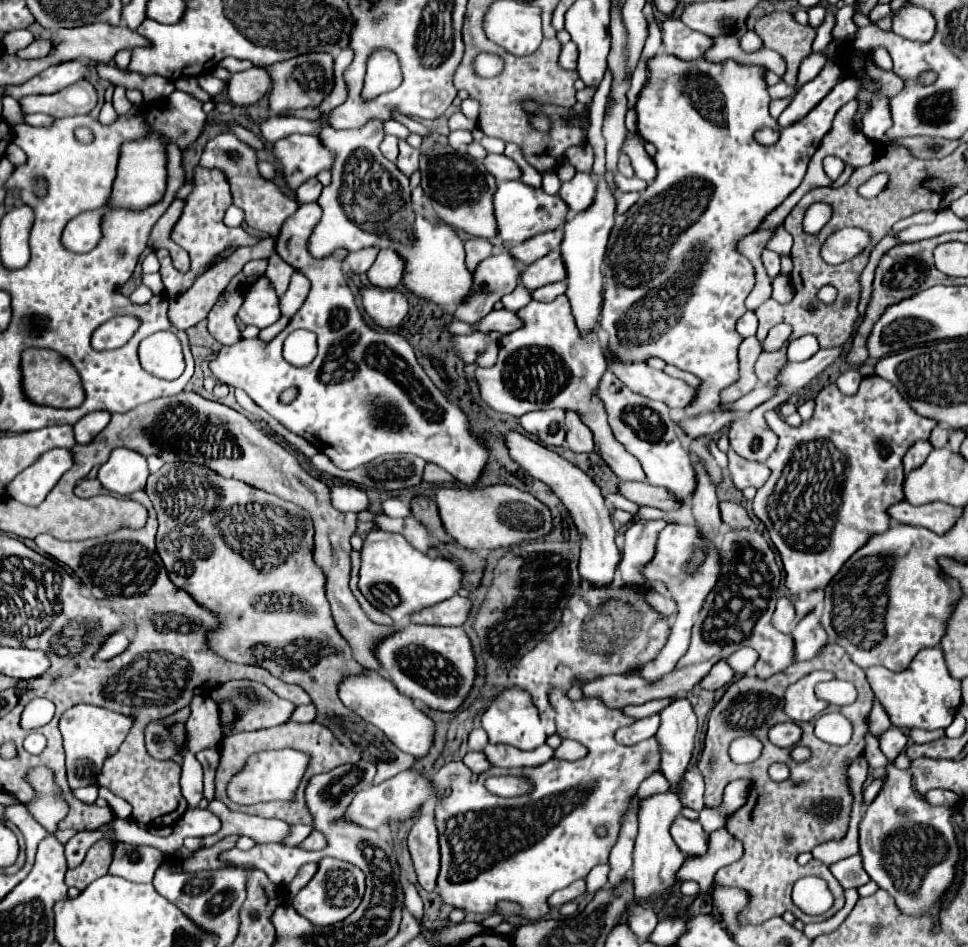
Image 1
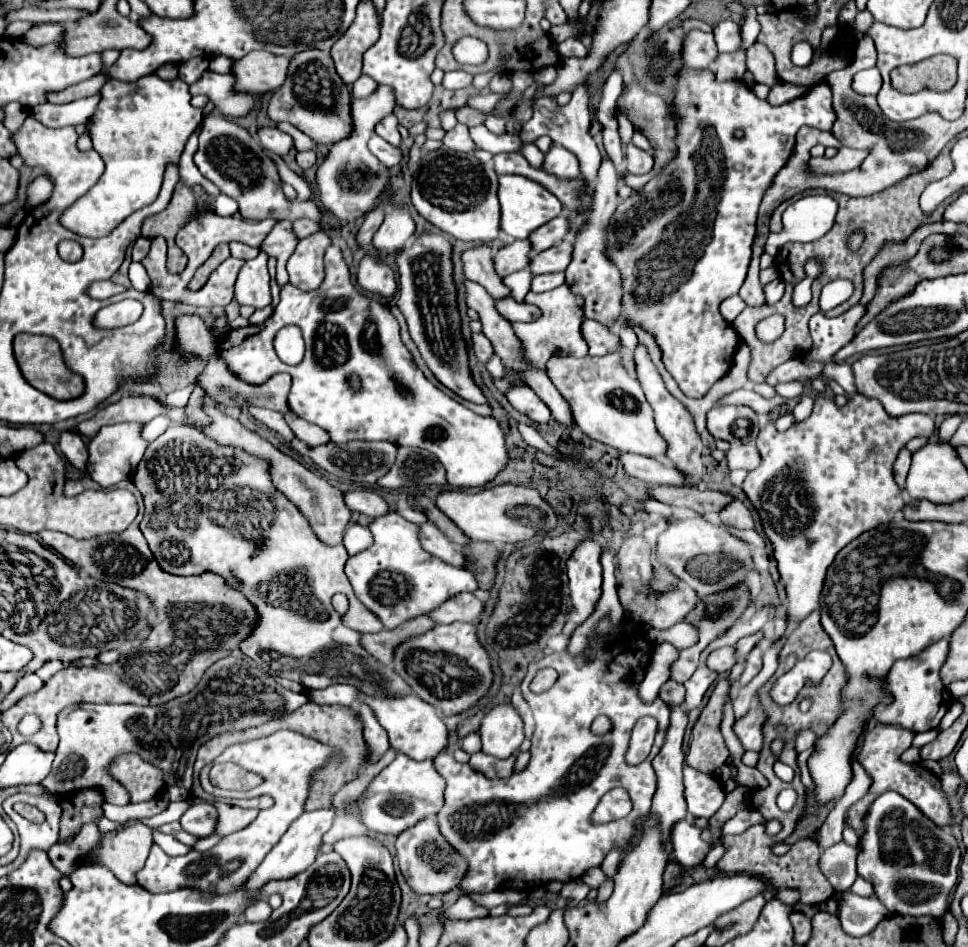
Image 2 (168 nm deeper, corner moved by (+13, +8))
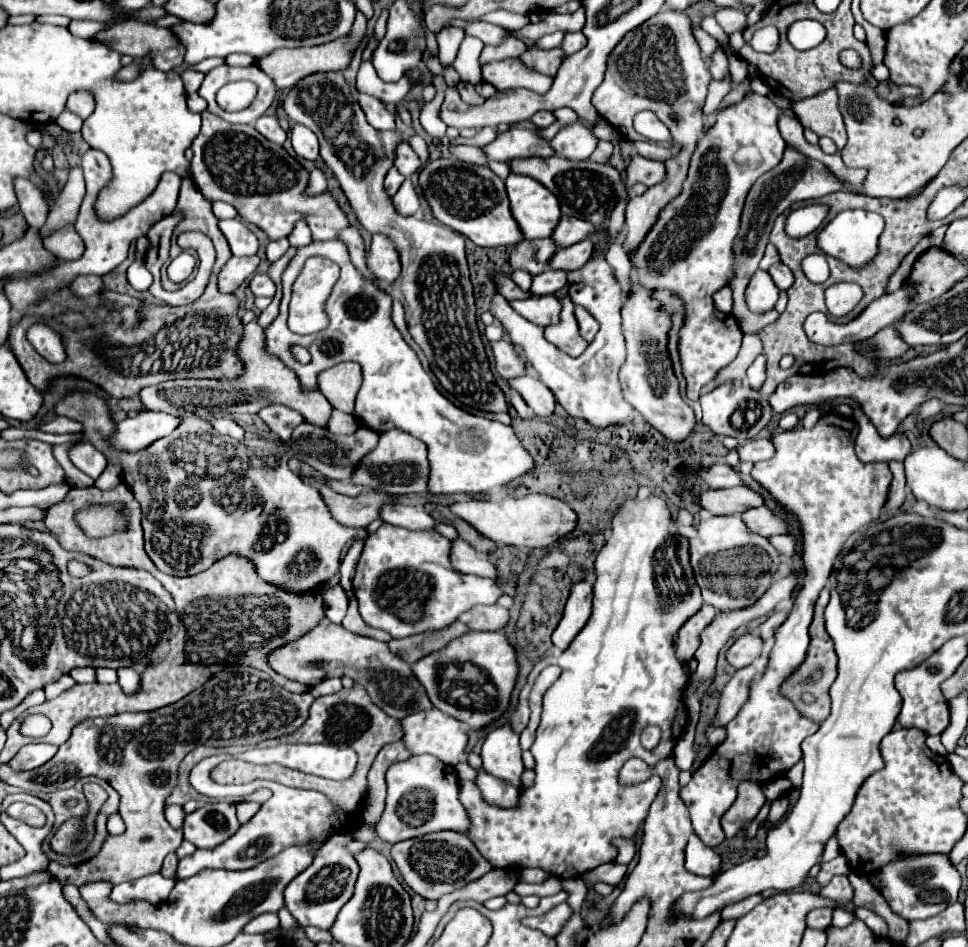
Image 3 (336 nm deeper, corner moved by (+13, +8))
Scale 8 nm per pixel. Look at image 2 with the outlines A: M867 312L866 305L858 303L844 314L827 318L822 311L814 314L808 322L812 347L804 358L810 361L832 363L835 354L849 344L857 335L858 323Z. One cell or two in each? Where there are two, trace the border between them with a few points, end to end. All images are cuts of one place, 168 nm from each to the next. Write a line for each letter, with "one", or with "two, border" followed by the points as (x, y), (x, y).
A: one

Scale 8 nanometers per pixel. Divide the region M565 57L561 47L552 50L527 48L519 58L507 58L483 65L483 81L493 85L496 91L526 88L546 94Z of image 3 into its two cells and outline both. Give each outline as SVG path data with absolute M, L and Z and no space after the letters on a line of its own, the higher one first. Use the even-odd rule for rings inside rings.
M561 47L552 50L539 50L536 48L527 48L520 56L520 62L524 62L525 67L529 67L534 72L546 74L555 77L558 73L561 61L565 59L566 54Z
M520 57L487 63L482 66L481 71L483 81L493 85L496 91L526 88L546 94L553 83L553 77L525 67L524 62L520 62Z

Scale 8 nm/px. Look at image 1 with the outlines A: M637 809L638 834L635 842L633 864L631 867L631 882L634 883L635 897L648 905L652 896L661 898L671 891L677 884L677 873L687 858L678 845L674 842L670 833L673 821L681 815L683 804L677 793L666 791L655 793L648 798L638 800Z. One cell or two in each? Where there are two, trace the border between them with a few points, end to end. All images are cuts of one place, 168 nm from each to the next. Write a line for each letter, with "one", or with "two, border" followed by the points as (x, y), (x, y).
A: one

